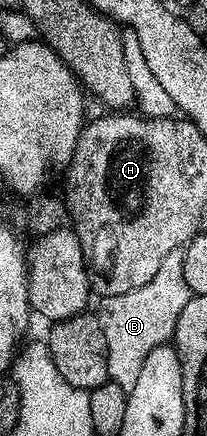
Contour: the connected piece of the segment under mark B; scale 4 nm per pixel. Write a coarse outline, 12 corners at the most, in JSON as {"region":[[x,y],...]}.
{"region":[[183,252],[97,314],[107,377],[126,392],[172,342],[191,297]]}

